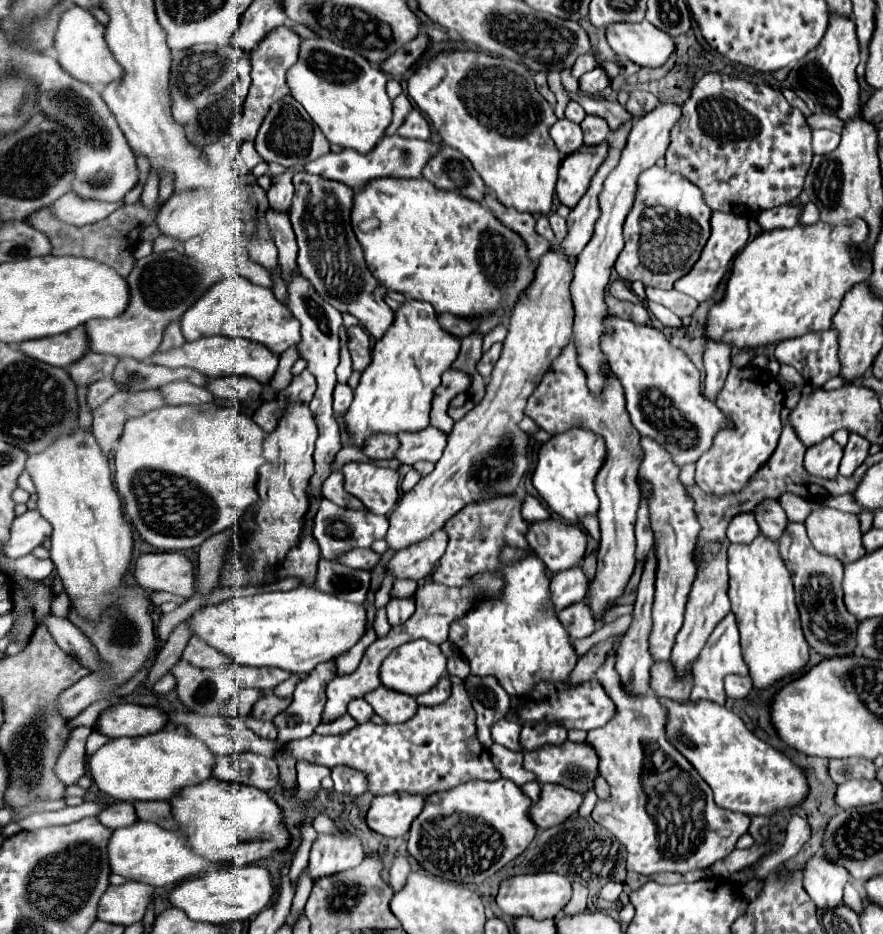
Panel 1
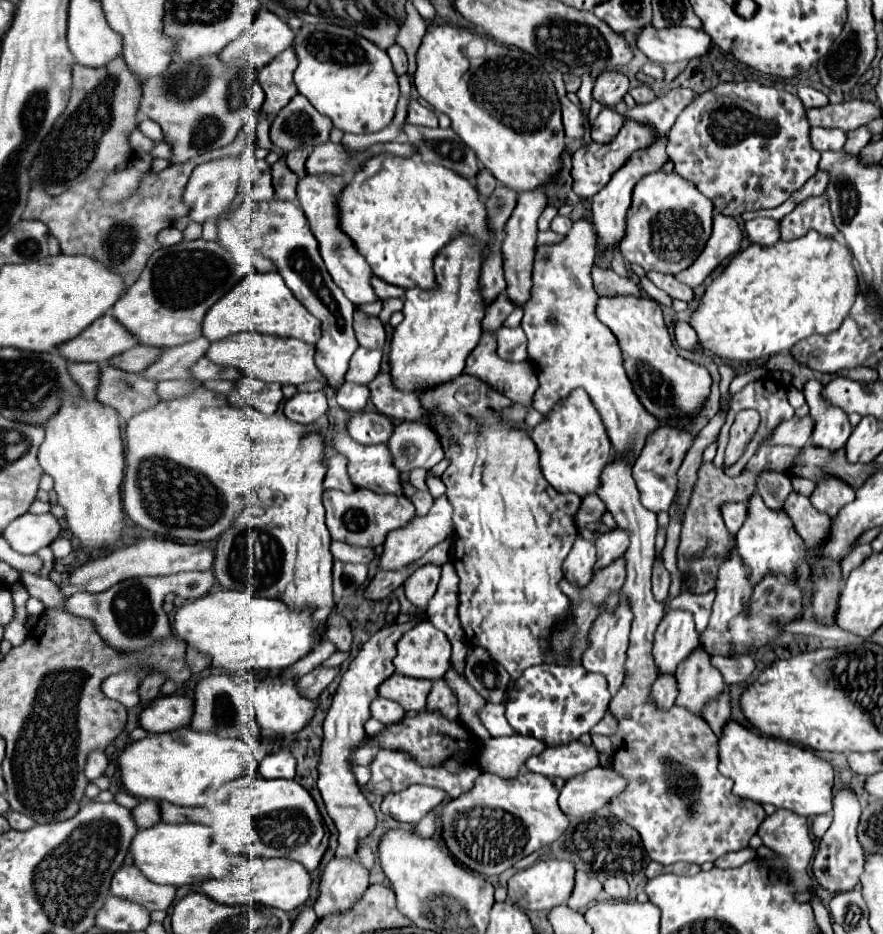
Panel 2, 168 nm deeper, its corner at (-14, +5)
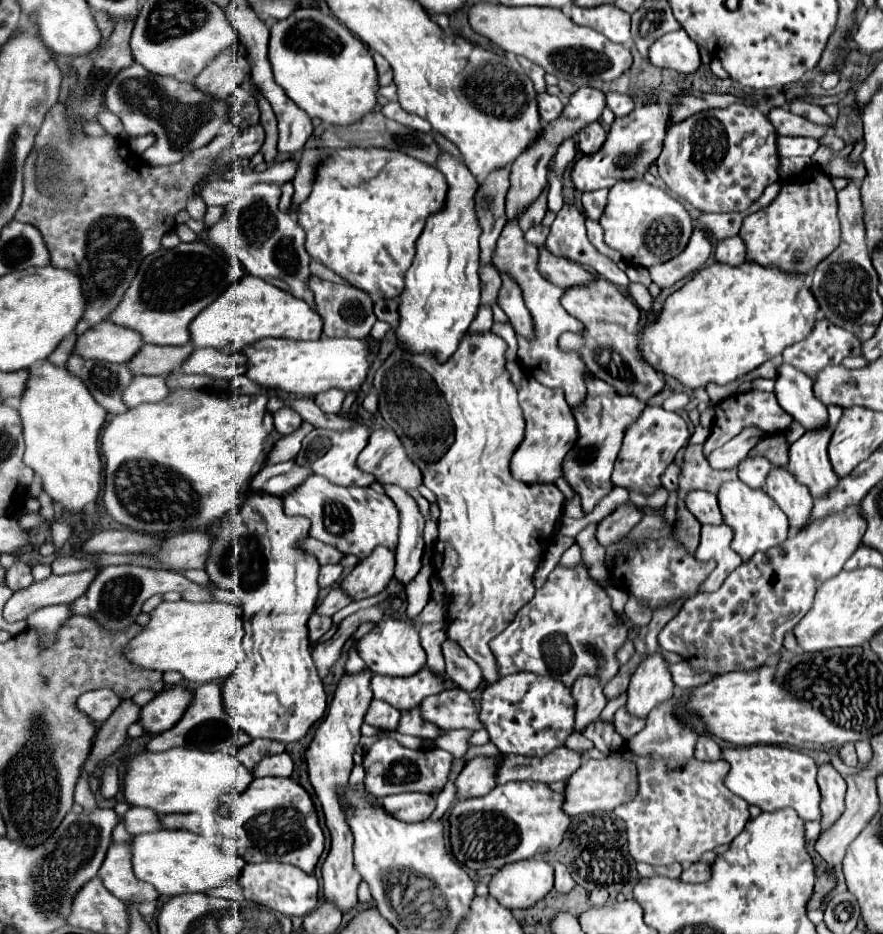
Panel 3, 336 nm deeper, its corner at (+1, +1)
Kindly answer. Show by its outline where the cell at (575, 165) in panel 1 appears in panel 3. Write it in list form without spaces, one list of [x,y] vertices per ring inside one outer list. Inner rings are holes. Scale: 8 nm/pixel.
[[[647,103],[643,107],[637,107],[627,117],[615,119],[611,125],[611,131],[607,135],[607,141],[603,147],[593,155],[583,155],[571,173],[571,179],[579,191],[595,191],[603,187],[613,187],[617,181],[631,181],[641,179],[649,165],[657,161],[657,155],[661,153],[665,131],[671,127],[671,107],[667,103]]]

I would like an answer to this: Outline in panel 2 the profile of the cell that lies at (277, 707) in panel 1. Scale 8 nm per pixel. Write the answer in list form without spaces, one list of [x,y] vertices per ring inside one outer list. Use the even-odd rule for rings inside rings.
[[[316,667],[314,671],[310,671],[308,675],[298,679],[298,691],[302,697],[306,699],[316,699],[330,683],[332,679],[340,673],[338,667],[334,669],[326,669],[326,667]]]

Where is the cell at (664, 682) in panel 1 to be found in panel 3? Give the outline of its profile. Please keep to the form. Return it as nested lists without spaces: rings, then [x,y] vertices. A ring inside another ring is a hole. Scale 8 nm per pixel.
[[[621,707],[621,709],[615,713],[613,727],[615,727],[615,731],[617,731],[623,739],[629,739],[629,737],[637,735],[637,733],[645,727],[645,719],[637,719],[637,717],[629,715],[629,713]]]

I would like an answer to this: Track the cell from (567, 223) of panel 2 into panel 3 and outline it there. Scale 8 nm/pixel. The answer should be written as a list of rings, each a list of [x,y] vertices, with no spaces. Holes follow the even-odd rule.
[[[537,225],[537,227],[531,227],[531,229],[525,233],[525,241],[531,243],[531,245],[535,245],[535,247],[543,247],[547,235],[549,235],[549,227]]]

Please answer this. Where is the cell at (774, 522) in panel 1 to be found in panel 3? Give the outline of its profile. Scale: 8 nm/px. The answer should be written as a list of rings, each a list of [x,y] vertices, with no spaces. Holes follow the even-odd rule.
[[[745,457],[739,463],[739,479],[749,483],[749,487],[759,489],[765,485],[765,479],[767,479],[767,473],[771,471],[771,467],[773,465],[765,457]]]

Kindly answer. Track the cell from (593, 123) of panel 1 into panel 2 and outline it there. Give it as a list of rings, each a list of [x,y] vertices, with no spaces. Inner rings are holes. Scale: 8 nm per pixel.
[[[604,107],[592,123],[592,139],[596,143],[610,143],[622,125],[624,125],[622,115],[610,107]]]

